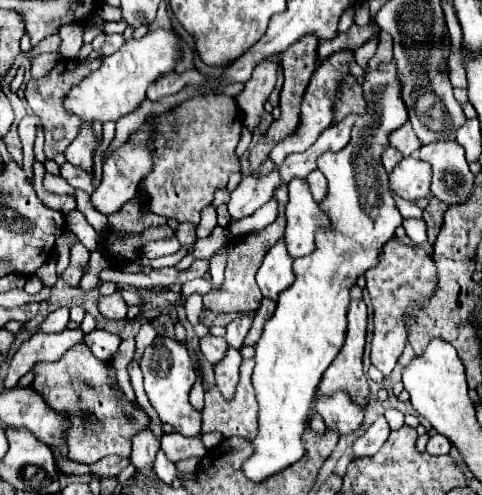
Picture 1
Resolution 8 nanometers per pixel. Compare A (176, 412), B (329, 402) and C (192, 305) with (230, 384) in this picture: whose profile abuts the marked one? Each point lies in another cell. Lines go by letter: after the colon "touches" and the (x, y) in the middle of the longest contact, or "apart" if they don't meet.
A: apart
B: apart
C: apart

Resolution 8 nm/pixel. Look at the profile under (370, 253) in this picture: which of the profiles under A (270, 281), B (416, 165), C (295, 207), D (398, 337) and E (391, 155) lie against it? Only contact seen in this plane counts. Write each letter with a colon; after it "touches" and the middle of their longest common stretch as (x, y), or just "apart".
A: touches (291, 283)
B: touches (388, 182)
C: touches (317, 230)
D: touches (378, 258)
E: touches (382, 162)

